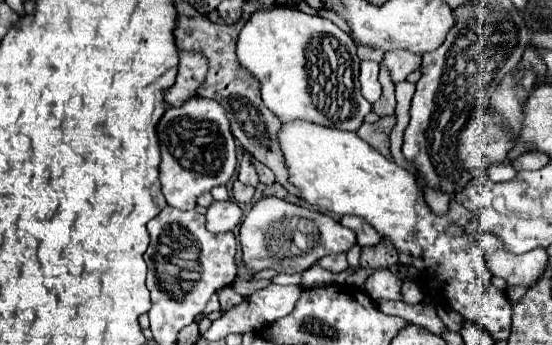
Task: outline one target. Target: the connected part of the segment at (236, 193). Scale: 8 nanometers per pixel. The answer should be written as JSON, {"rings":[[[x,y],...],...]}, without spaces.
{"rings":[[[239,180],[233,182],[233,198],[239,200],[241,204],[249,204],[251,198],[253,198],[253,192],[255,192],[253,186],[245,186],[245,184],[241,184]]]}

